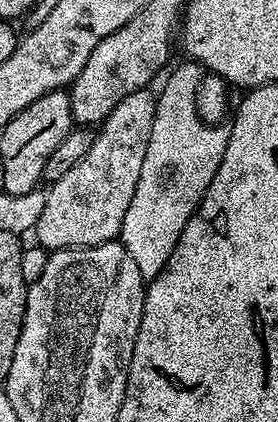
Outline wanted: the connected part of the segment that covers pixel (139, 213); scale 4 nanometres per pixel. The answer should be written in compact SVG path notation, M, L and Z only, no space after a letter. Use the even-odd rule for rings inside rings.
M193 60L183 63L165 75L166 83L162 91L157 91L148 150L120 235L122 247L132 260L136 260L136 268L140 268L140 276L144 280L160 276L164 264L168 264L168 256L172 256L172 248L176 248L176 240L180 240L180 232L184 232L184 224L188 224L202 203L208 184L212 184L224 160L224 148L228 148L230 139L225 125L210 125L197 114L197 89L204 71Z

